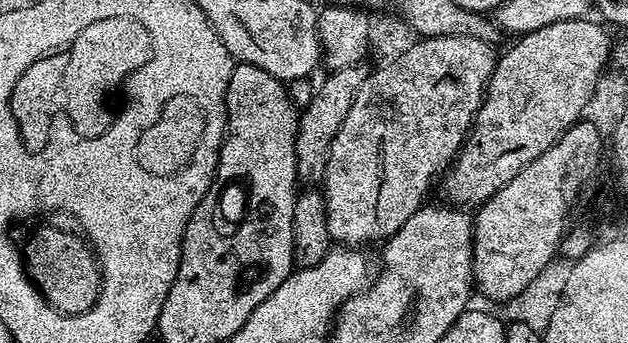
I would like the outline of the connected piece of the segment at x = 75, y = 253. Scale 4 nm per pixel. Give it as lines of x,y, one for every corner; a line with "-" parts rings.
43,226
32,232
27,247
24,245
21,250
31,281
39,287
45,301
60,314
80,314
91,310
99,299
99,260
90,245
78,233
75,234
59,226

